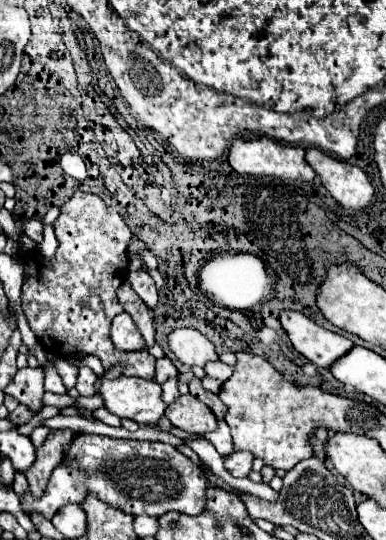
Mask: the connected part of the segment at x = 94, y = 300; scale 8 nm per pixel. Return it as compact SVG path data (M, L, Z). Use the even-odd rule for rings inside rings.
M77 190L61 206L61 214L53 222L53 228L59 240L55 258L29 260L29 254L23 256L23 312L37 340L47 352L55 352L59 356L71 356L77 352L93 354L103 362L103 368L123 362L125 376L153 380L155 358L147 350L125 354L117 350L109 338L111 320L123 312L115 290L127 276L127 246L133 238L125 220L97 194Z

